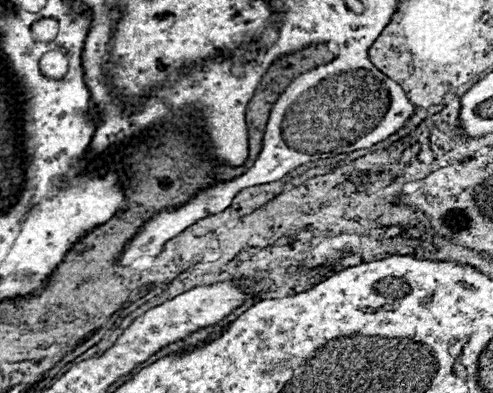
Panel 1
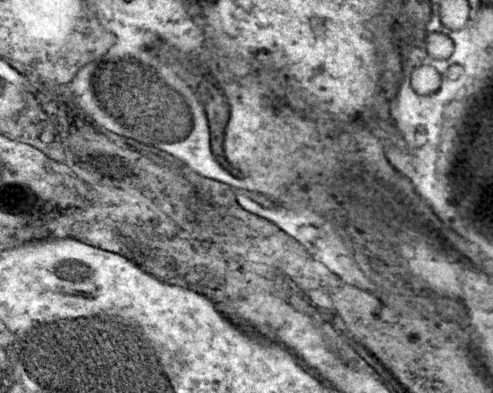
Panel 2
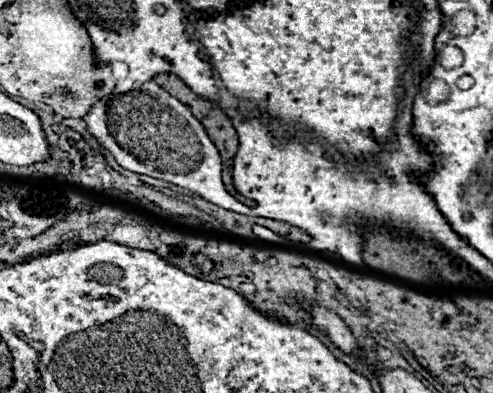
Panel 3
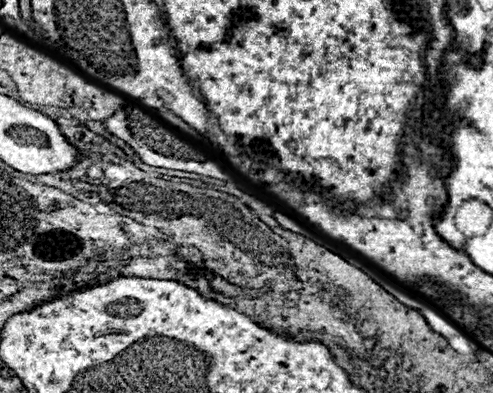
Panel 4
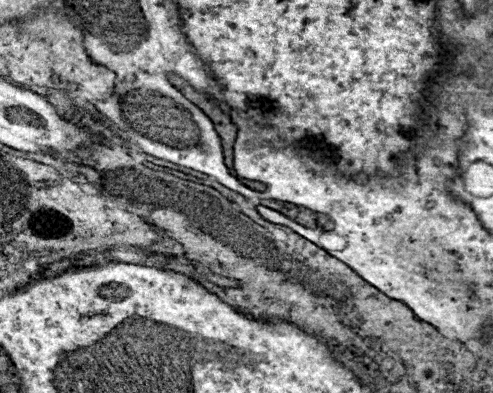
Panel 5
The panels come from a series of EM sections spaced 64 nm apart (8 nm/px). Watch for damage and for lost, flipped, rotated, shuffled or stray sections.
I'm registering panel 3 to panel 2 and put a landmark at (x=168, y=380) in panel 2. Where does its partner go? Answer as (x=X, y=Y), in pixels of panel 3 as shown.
(x=199, y=381)

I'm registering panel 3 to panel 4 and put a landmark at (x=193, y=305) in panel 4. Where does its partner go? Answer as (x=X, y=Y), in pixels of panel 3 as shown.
(x=179, y=275)

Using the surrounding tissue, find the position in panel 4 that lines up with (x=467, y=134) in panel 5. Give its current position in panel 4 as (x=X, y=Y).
(x=461, y=171)

